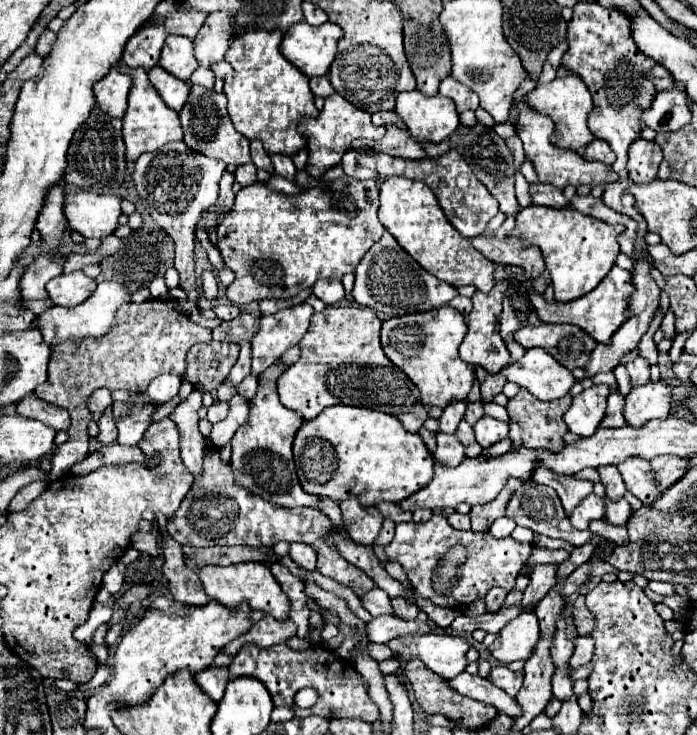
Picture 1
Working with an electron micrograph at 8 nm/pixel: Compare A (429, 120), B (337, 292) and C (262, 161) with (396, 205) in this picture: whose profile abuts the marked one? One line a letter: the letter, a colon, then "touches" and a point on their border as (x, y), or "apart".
A: apart
B: apart
C: apart

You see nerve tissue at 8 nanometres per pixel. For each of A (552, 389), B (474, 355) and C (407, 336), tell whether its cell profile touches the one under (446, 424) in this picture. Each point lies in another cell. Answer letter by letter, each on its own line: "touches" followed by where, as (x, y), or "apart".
A: apart
B: apart
C: touches (454, 401)

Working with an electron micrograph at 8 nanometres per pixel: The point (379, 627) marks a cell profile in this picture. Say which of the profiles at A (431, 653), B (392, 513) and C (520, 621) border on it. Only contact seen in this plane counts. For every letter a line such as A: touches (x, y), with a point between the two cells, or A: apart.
A: touches (408, 633)
B: apart
C: apart

